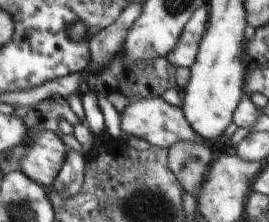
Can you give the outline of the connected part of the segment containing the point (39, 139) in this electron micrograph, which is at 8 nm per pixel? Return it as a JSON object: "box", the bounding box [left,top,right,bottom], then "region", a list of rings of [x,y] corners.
{"box":[19,131,67,188],"region":[[[51,131],[37,132],[26,143],[26,154],[19,161],[19,171],[33,182],[50,188],[67,154],[62,140]]]}

